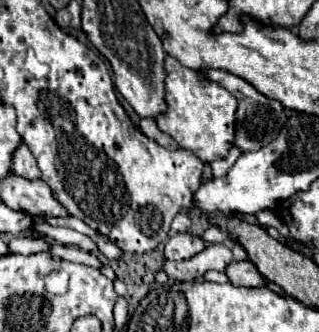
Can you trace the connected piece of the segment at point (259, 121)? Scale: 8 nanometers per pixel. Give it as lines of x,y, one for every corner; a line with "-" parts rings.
205,70
205,74
207,74
207,78
211,78
217,84
221,84
225,90
229,90
237,98
237,120
235,120
235,140
233,140
233,144
241,152
259,150
259,148
263,148
265,144
271,144
277,138
277,132
281,132
281,128
287,122
285,108
283,108
281,102
263,96
249,82
245,82
239,76
229,74
225,70

